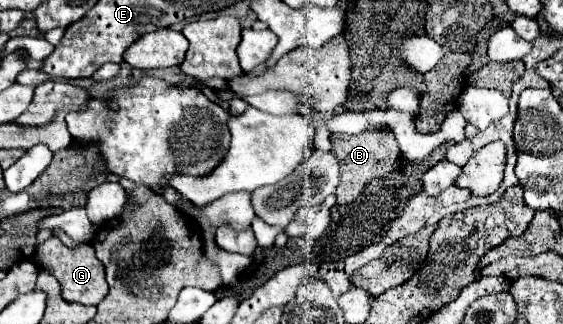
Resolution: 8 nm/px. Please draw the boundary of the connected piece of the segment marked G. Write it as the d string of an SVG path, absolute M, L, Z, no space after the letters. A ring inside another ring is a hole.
M55 235L43 241L31 261L39 267L49 271L61 285L61 297L67 303L81 303L81 305L97 305L105 293L107 293L107 281L105 281L105 269L101 261L95 257L95 249L89 243L83 243L75 249L65 247Z

